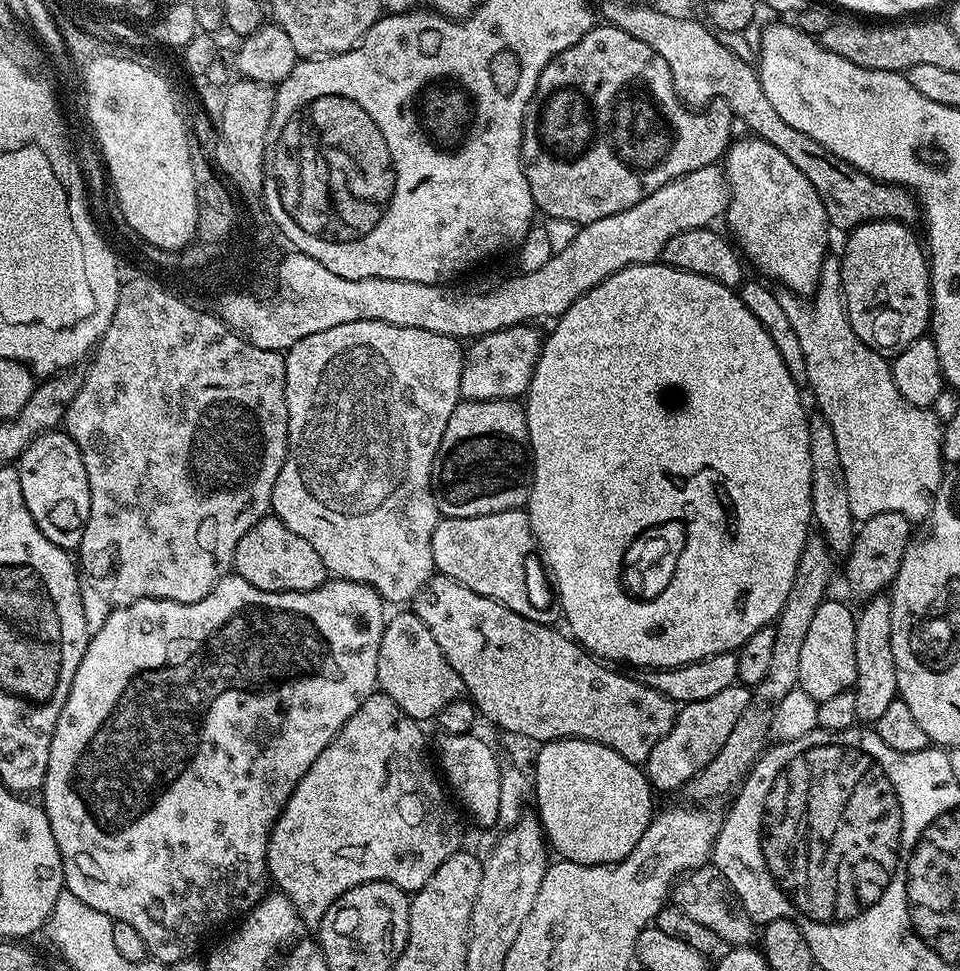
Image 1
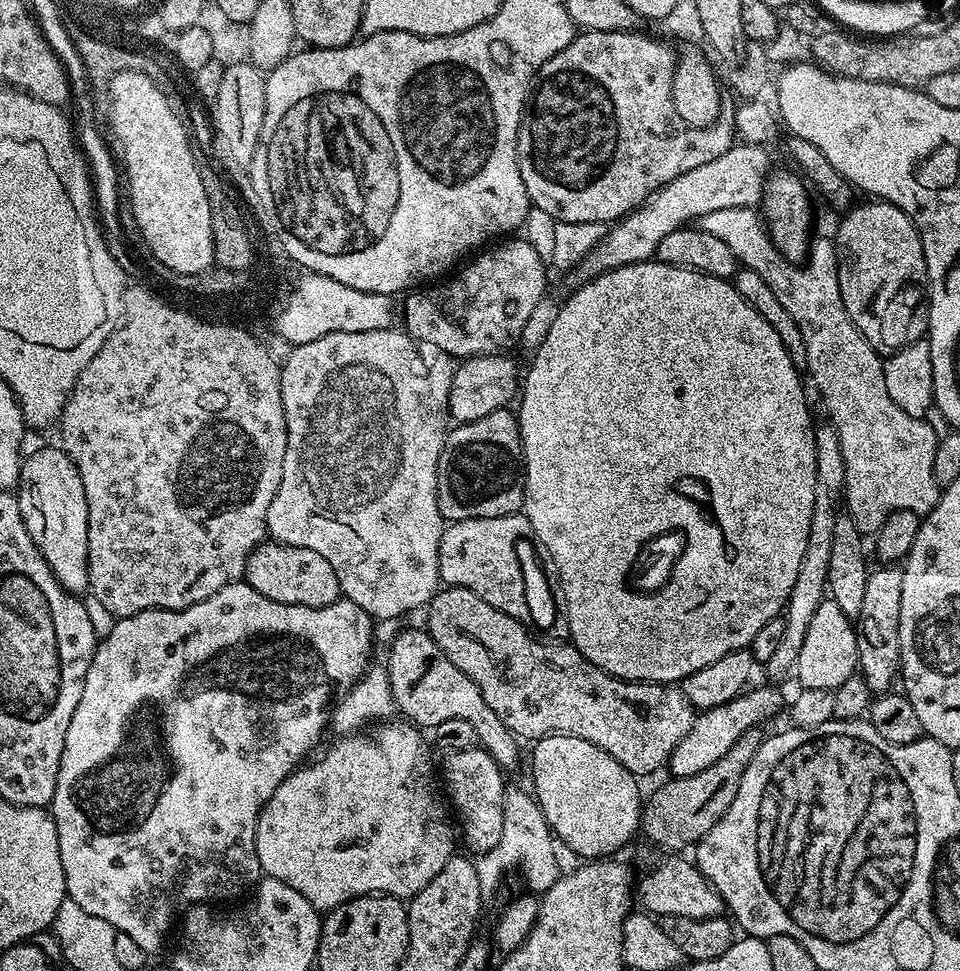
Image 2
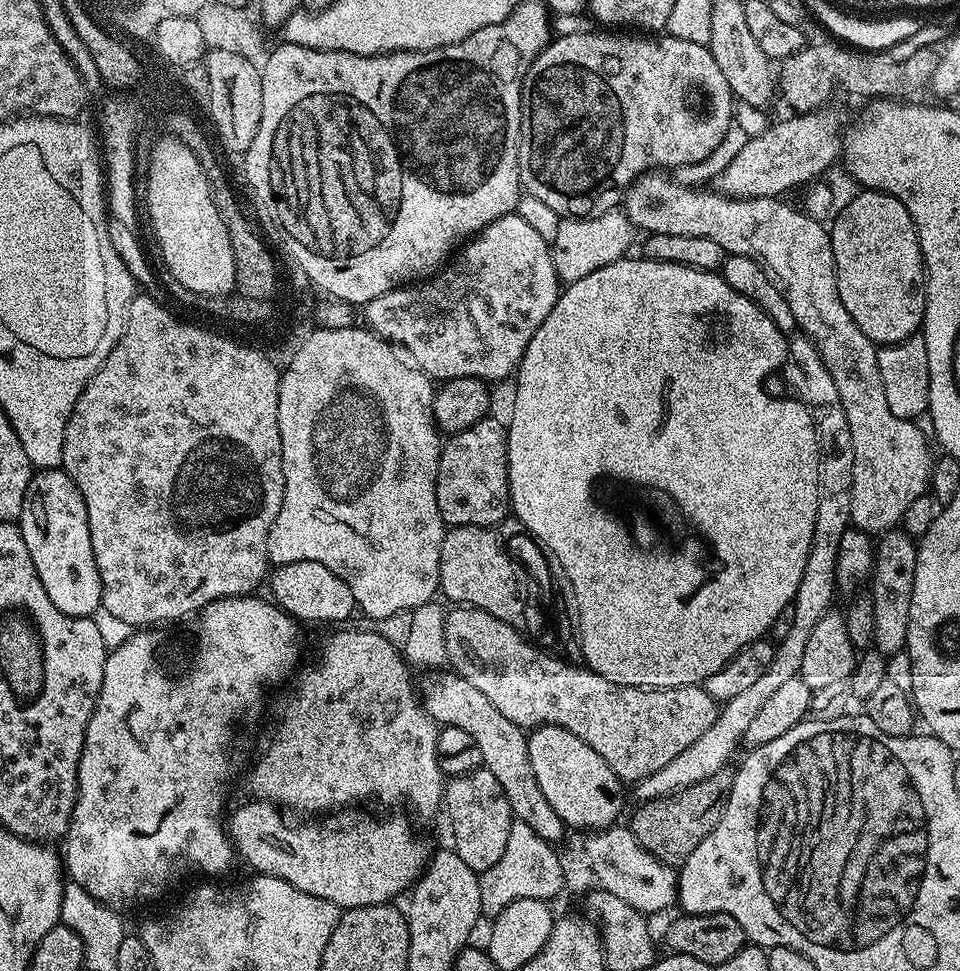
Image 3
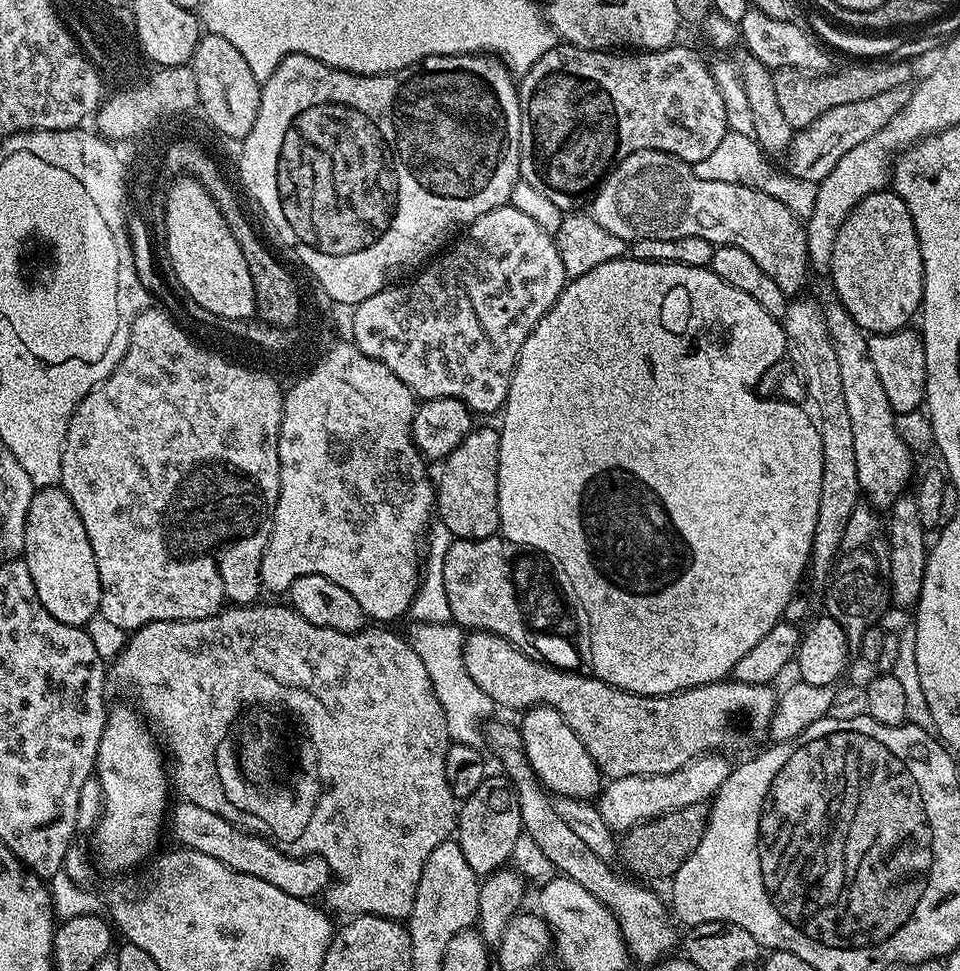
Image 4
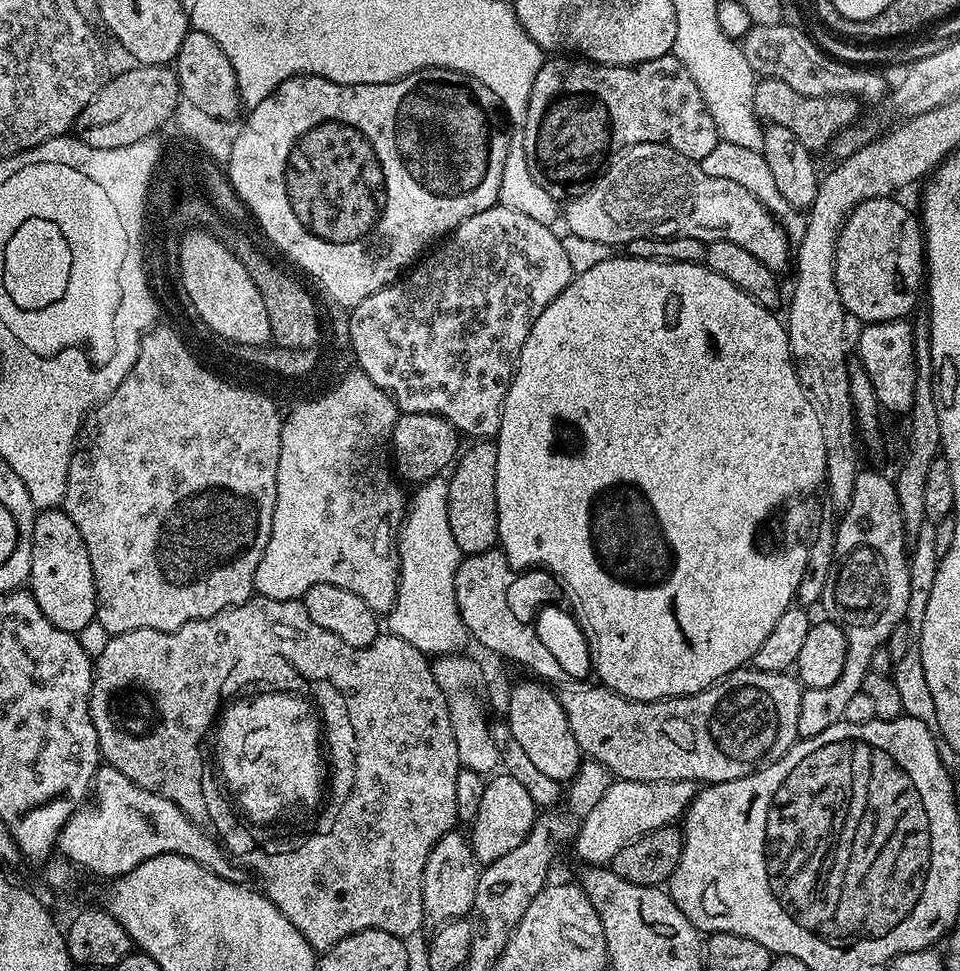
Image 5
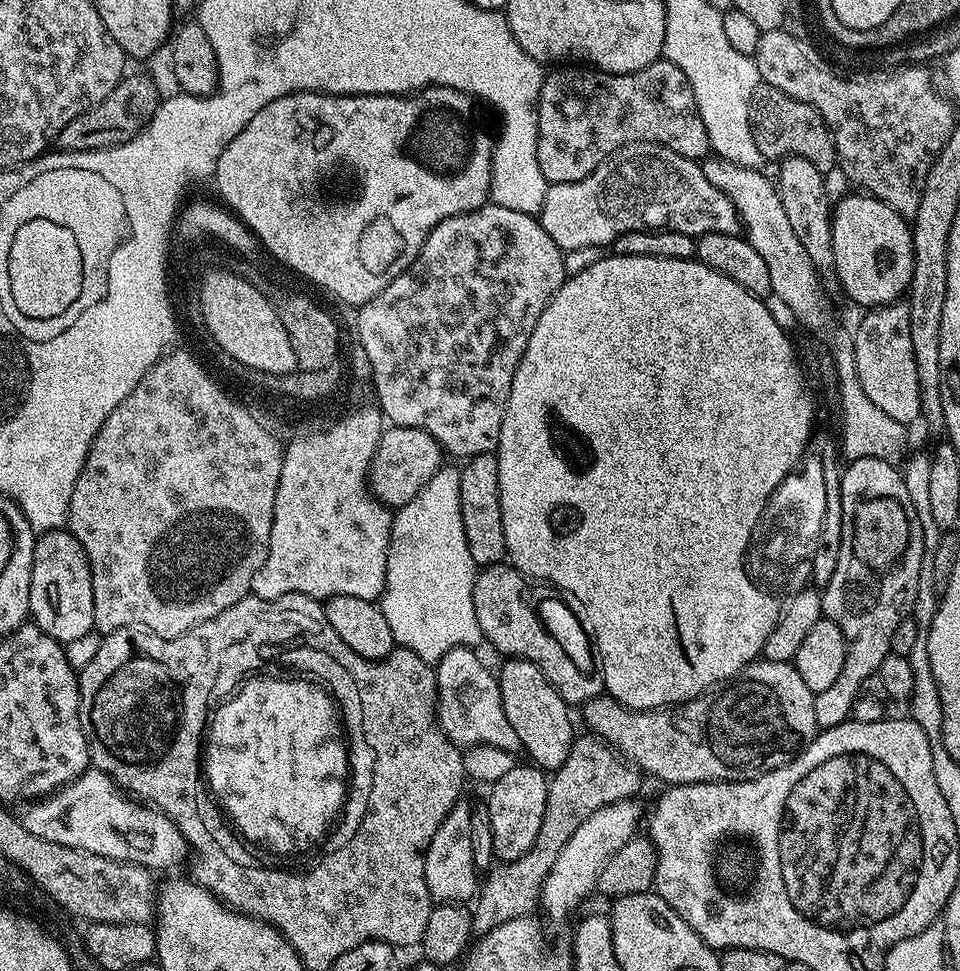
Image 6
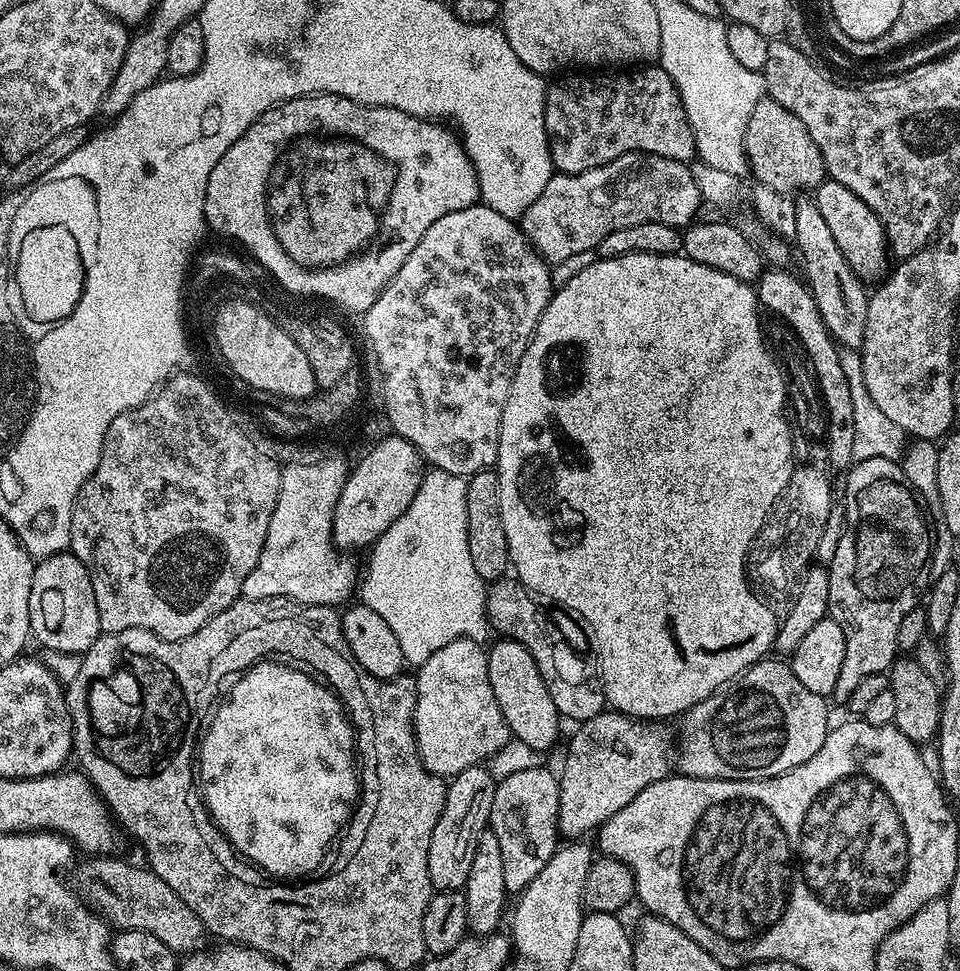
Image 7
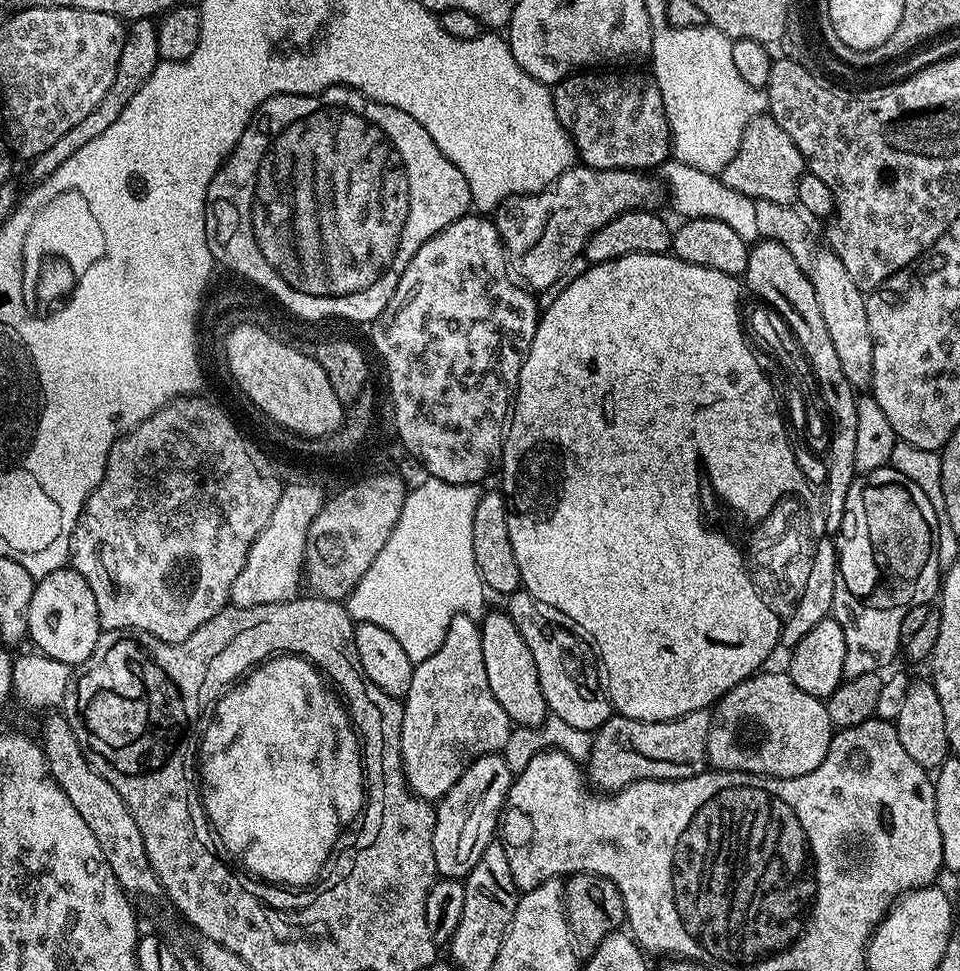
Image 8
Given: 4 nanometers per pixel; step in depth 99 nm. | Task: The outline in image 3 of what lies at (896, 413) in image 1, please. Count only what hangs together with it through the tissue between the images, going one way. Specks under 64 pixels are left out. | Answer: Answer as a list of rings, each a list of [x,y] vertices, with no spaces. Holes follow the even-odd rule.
[[[653,170],[645,172],[643,176],[639,176],[628,187],[627,192],[624,193],[622,209],[625,215],[628,216],[633,227],[641,233],[682,234],[683,236],[693,236],[694,238],[710,238],[710,242],[718,242],[718,246],[722,246],[722,250],[727,255],[754,258],[754,262],[758,262],[758,266],[762,266],[762,270],[766,270],[766,278],[770,278],[770,282],[774,282],[774,286],[778,286],[782,298],[786,298],[786,306],[790,306],[790,314],[794,314],[794,322],[797,329],[803,335],[807,336],[810,342],[814,342],[814,346],[818,350],[818,354],[822,358],[826,370],[830,370],[830,378],[834,378],[834,386],[838,386],[838,398],[842,398],[842,410],[846,410],[846,422],[850,422],[850,438],[854,438],[854,482],[852,483],[852,501],[850,502],[852,524],[859,531],[869,534],[883,534],[895,529],[903,521],[910,502],[914,502],[914,498],[925,495],[929,491],[934,455],[932,456],[931,450],[928,449],[928,440],[924,437],[923,430],[919,428],[921,425],[910,420],[897,418],[894,414],[890,414],[890,406],[886,406],[886,390],[882,390],[882,374],[878,374],[877,345],[873,344],[869,336],[862,334],[862,330],[858,330],[854,318],[850,318],[850,314],[846,310],[846,306],[842,306],[842,298],[838,294],[838,278],[836,277],[834,250],[832,249],[832,238],[829,229],[821,221],[815,220],[813,216],[808,216],[799,207],[796,207],[797,209],[791,208],[786,202],[787,199],[784,198],[777,198],[775,196],[741,196],[737,198],[735,196],[725,196],[719,190],[711,190],[712,192],[704,191],[706,190],[697,190],[695,187],[687,188],[686,186],[676,185],[667,171]]]

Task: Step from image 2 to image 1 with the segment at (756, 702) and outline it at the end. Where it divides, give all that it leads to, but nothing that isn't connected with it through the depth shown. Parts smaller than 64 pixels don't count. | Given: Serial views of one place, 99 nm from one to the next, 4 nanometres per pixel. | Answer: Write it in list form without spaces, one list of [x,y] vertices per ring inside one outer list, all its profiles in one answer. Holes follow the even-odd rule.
[[[737,682],[711,698],[702,698],[702,702],[683,705],[677,711],[676,721],[670,726],[666,738],[662,738],[662,742],[658,742],[658,746],[654,746],[654,750],[650,752],[646,775],[653,789],[657,793],[679,793],[685,784],[689,784],[714,758],[714,754],[722,750],[726,737],[730,730],[734,730],[734,725],[738,723],[742,710],[746,710],[746,702],[750,702],[751,697],[751,691]]]

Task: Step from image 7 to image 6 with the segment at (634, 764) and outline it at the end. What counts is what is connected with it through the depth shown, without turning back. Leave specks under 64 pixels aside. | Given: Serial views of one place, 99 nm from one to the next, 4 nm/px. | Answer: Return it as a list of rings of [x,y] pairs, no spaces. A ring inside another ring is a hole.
[[[577,735],[573,739],[566,762],[562,762],[562,766],[551,773],[546,794],[546,810],[542,818],[542,826],[538,830],[538,838],[534,838],[532,849],[526,854],[522,854],[522,858],[497,863],[485,875],[489,875],[485,880],[483,877],[478,888],[478,895],[474,900],[476,908],[471,909],[473,933],[486,933],[494,926],[502,926],[502,922],[510,922],[515,916],[533,915],[540,902],[540,892],[544,889],[544,883],[550,874],[550,866],[554,866],[554,862],[558,858],[558,850],[562,850],[562,846],[566,846],[566,842],[570,842],[570,834],[574,834],[574,830],[578,830],[578,826],[582,826],[582,822],[586,822],[586,818],[590,818],[590,814],[594,814],[594,810],[602,810],[604,806],[614,802],[631,800],[637,795],[635,792],[640,788],[641,773],[609,744],[605,744],[594,735],[583,735]]]

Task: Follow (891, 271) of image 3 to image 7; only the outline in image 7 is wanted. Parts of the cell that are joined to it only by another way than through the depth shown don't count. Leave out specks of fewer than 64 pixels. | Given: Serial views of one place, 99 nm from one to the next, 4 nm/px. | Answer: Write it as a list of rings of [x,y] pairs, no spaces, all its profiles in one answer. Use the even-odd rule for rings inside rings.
[[[831,178],[824,179],[815,188],[814,199],[822,219],[834,233],[834,242],[838,242],[838,250],[842,250],[852,273],[865,282],[883,281],[890,268],[890,249],[882,222],[874,214],[874,210],[870,210],[870,206],[866,206],[866,202],[858,198],[858,194],[846,190],[846,186]]]

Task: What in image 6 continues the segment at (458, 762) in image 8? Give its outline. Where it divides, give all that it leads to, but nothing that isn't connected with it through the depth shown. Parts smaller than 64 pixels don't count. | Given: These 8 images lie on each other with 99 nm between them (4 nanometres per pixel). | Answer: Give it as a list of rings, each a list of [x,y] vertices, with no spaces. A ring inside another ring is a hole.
[[[455,648],[446,653],[442,659],[436,661],[436,717],[440,723],[440,729],[446,734],[446,738],[452,744],[467,750],[475,744],[494,746],[498,750],[516,754],[521,751],[520,739],[514,726],[510,726],[510,718],[506,718],[506,710],[500,693],[500,681],[497,673],[492,672],[476,657],[477,653],[470,648]]]

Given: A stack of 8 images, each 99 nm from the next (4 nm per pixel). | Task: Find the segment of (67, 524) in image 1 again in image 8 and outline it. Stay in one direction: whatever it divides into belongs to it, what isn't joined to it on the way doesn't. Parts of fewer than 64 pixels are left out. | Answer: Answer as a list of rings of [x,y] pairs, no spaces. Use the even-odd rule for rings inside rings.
[[[65,566],[35,581],[28,611],[28,636],[43,655],[70,666],[82,665],[94,654],[101,631],[94,590],[75,568]]]

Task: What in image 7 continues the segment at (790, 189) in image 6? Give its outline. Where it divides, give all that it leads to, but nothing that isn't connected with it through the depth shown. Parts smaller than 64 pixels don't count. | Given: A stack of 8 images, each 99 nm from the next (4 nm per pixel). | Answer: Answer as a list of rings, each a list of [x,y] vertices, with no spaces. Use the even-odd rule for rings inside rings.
[[[804,194],[796,200],[796,211],[790,218],[792,236],[796,239],[796,248],[800,251],[800,260],[804,263],[803,279],[812,291],[818,314],[826,322],[826,330],[840,348],[859,350],[862,338],[866,338],[866,310],[870,295],[865,281],[860,280],[850,270],[838,242],[834,242],[834,233],[828,223],[822,219],[815,199]]]

